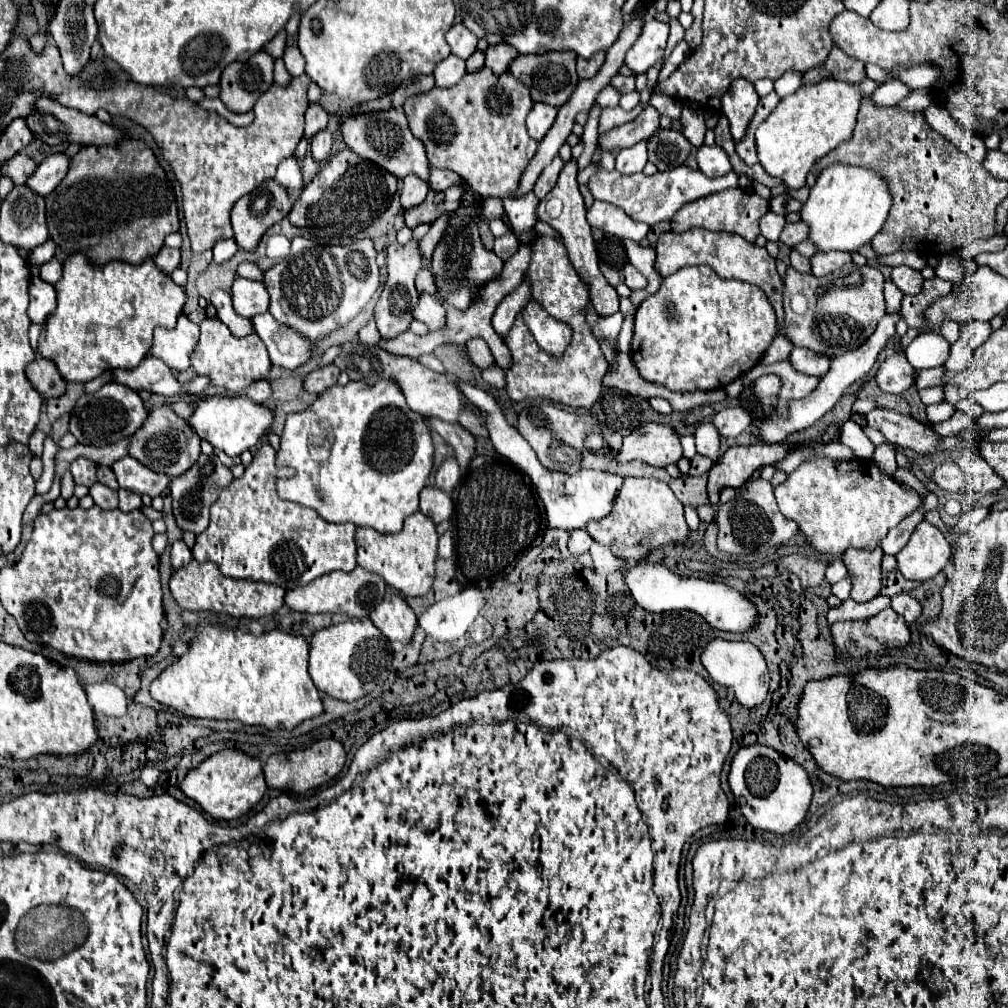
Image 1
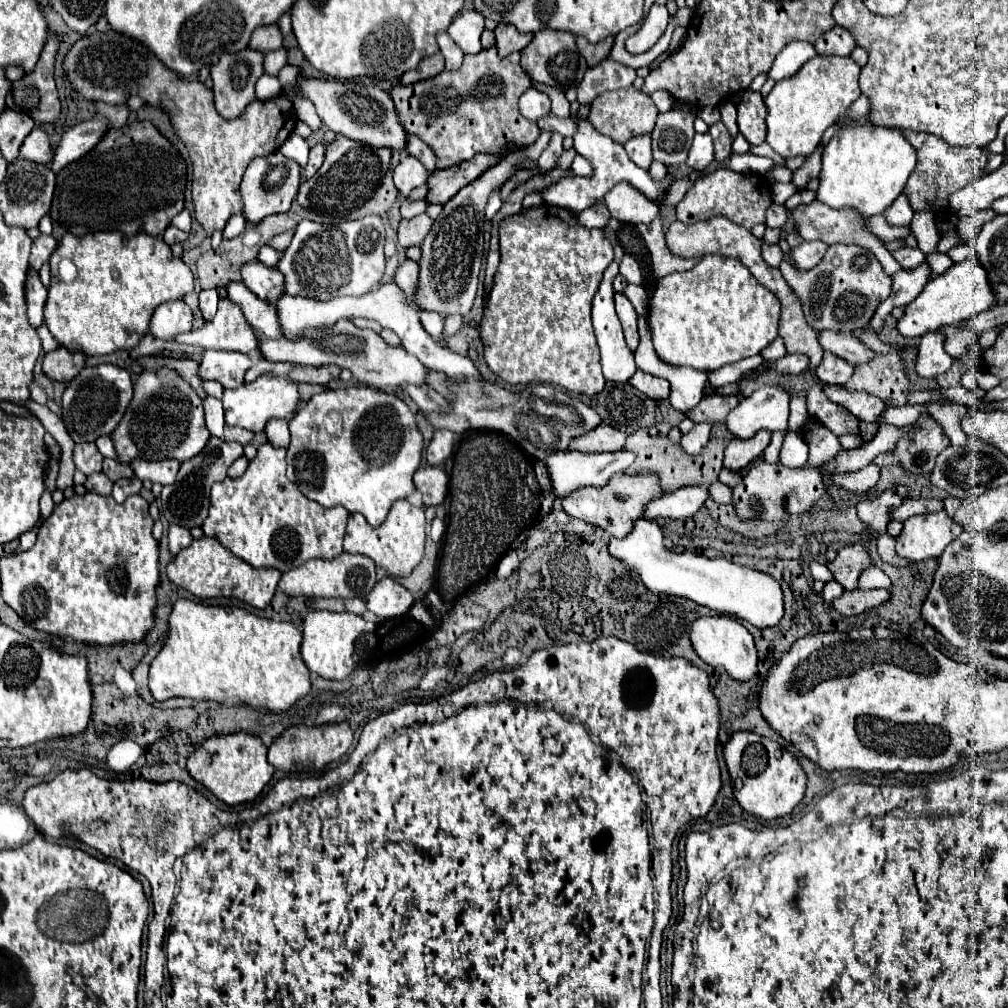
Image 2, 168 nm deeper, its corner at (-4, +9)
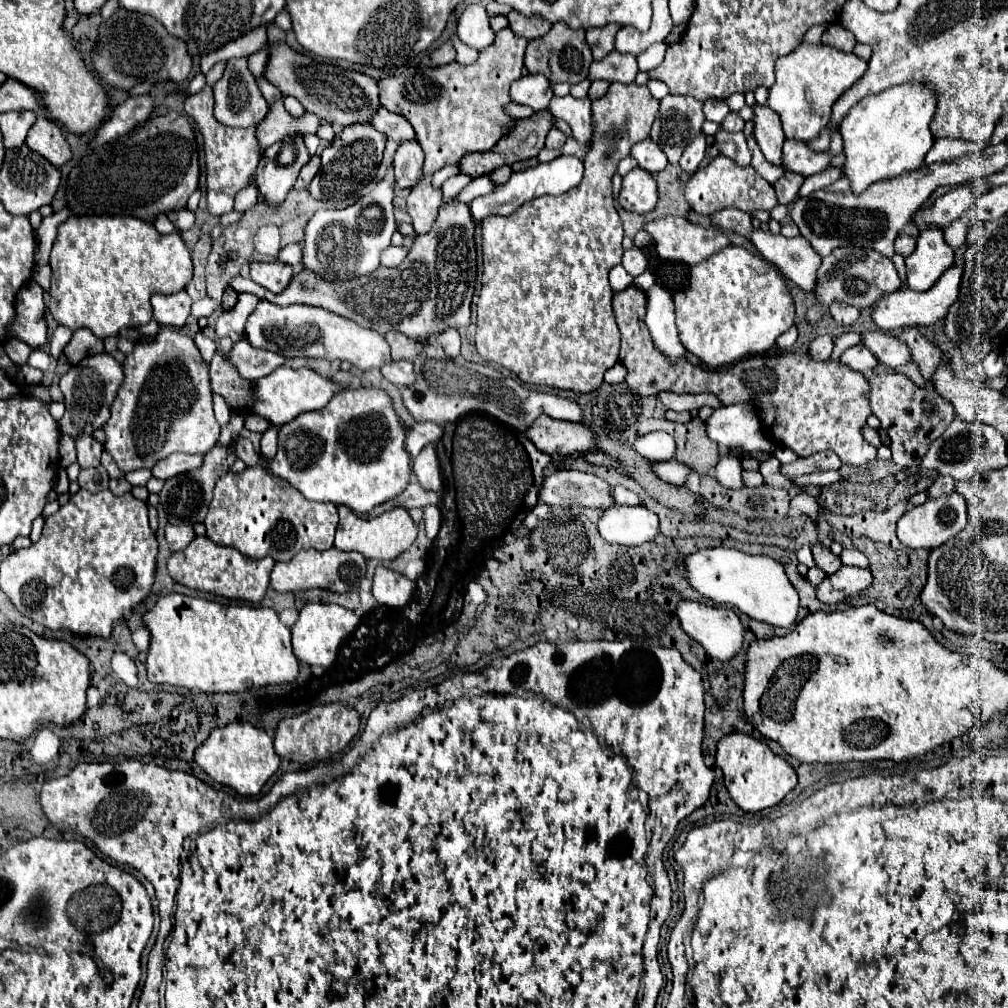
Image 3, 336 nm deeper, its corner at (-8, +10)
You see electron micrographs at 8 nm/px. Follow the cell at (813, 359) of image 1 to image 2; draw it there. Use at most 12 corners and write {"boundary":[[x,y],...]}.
{"boundary":[[825,330],[819,344],[849,364],[875,356],[859,338]]}

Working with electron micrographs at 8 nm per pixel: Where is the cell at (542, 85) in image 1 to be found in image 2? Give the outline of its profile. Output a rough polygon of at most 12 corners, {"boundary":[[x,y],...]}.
{"boundary":[[541,30],[521,50],[533,82],[577,88],[587,62],[569,32]]}

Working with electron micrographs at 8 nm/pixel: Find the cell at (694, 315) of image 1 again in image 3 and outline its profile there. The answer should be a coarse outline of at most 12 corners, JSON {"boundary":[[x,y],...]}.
{"boundary":[[733,245],[675,295],[683,347],[713,369],[795,319],[777,267]]}

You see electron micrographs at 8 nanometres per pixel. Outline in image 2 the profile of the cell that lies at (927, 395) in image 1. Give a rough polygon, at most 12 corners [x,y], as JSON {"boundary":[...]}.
{"boundary":[[943,330],[921,336],[917,376],[939,378],[953,360]]}

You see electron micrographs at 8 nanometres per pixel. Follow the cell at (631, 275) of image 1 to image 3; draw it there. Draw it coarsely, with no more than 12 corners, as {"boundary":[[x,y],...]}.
{"boundary":[[625,249],[621,265],[631,277],[647,269],[641,249]]}

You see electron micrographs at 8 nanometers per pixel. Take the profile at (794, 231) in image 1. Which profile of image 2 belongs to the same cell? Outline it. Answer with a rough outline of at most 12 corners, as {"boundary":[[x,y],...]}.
{"boundary":[[821,202],[793,210],[795,232],[825,244],[861,244],[887,276],[901,270],[863,230],[865,218]]}

